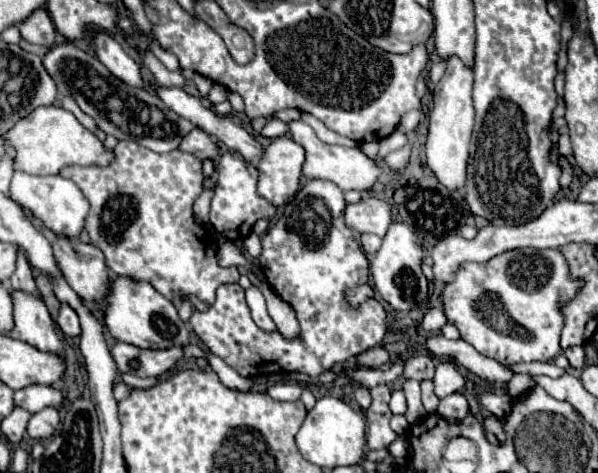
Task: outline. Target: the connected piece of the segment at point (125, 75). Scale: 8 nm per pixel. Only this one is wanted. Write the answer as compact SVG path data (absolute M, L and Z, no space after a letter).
M96 32L92 36L92 46L98 54L98 60L116 76L122 78L122 82L126 82L128 86L134 88L144 88L144 80L142 80L142 72L136 60L132 60L124 48L106 32Z

